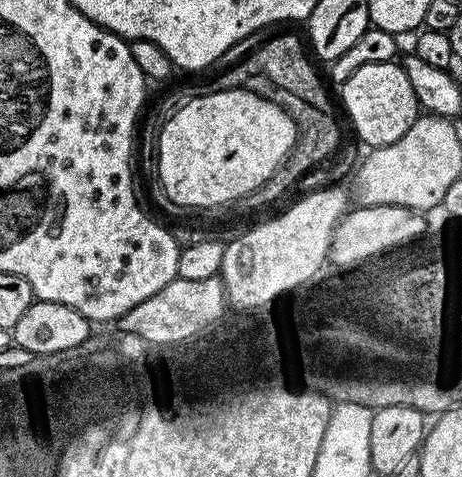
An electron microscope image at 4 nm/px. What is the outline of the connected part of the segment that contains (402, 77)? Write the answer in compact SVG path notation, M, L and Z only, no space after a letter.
M397 62L381 63L380 65L364 65L364 69L356 69L348 81L341 84L342 103L346 106L346 115L354 126L354 131L367 143L367 148L387 147L392 141L400 141L404 133L418 120L420 108L416 101L416 93L412 89L412 81L408 81L405 67Z

